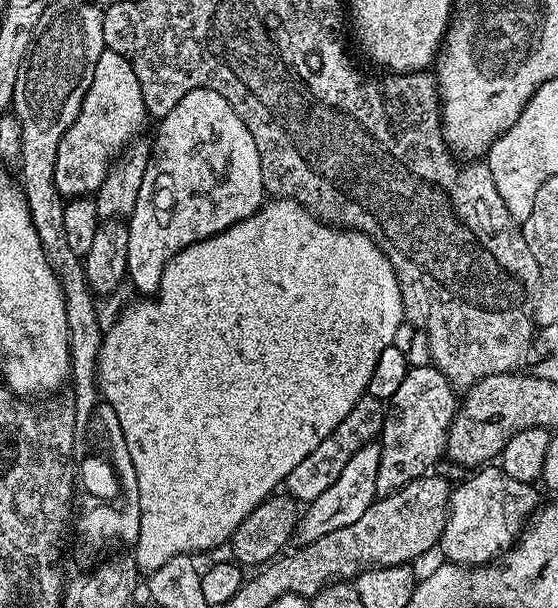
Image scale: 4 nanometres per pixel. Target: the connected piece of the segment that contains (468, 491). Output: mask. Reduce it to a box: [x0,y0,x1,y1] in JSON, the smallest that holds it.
[440,464,542,566]

